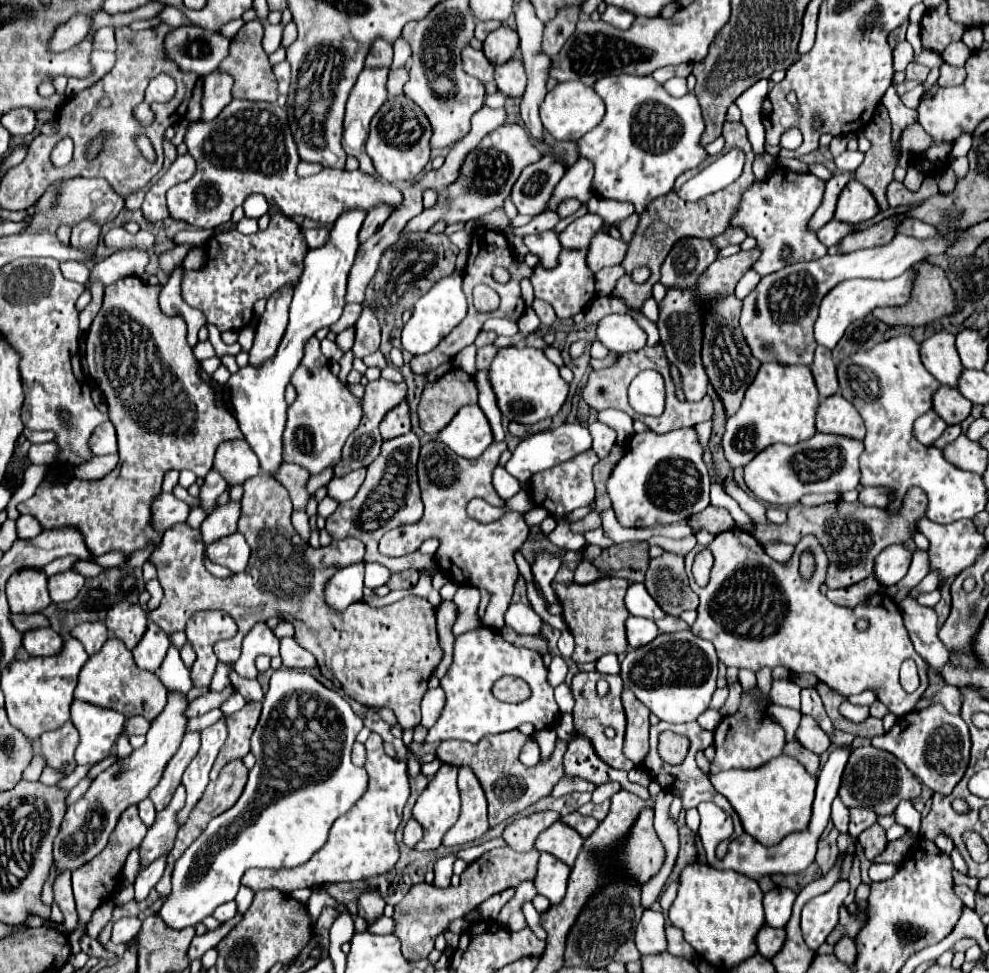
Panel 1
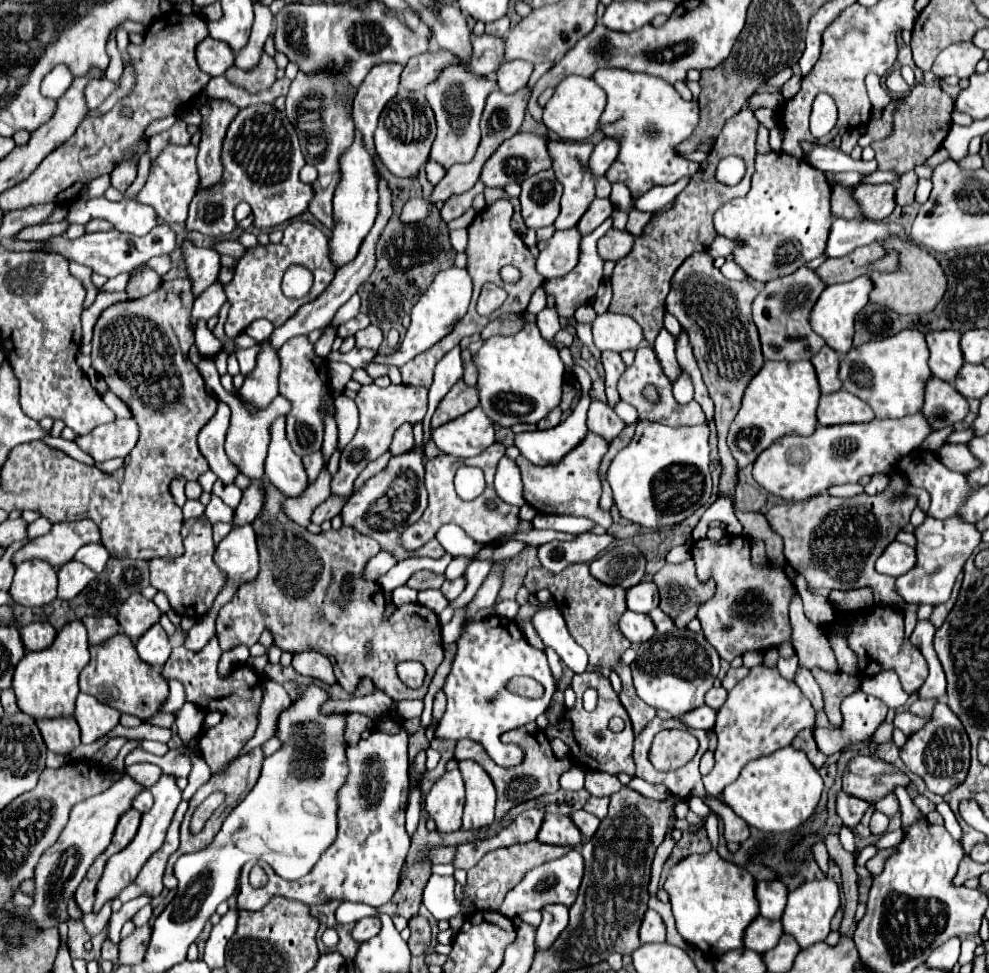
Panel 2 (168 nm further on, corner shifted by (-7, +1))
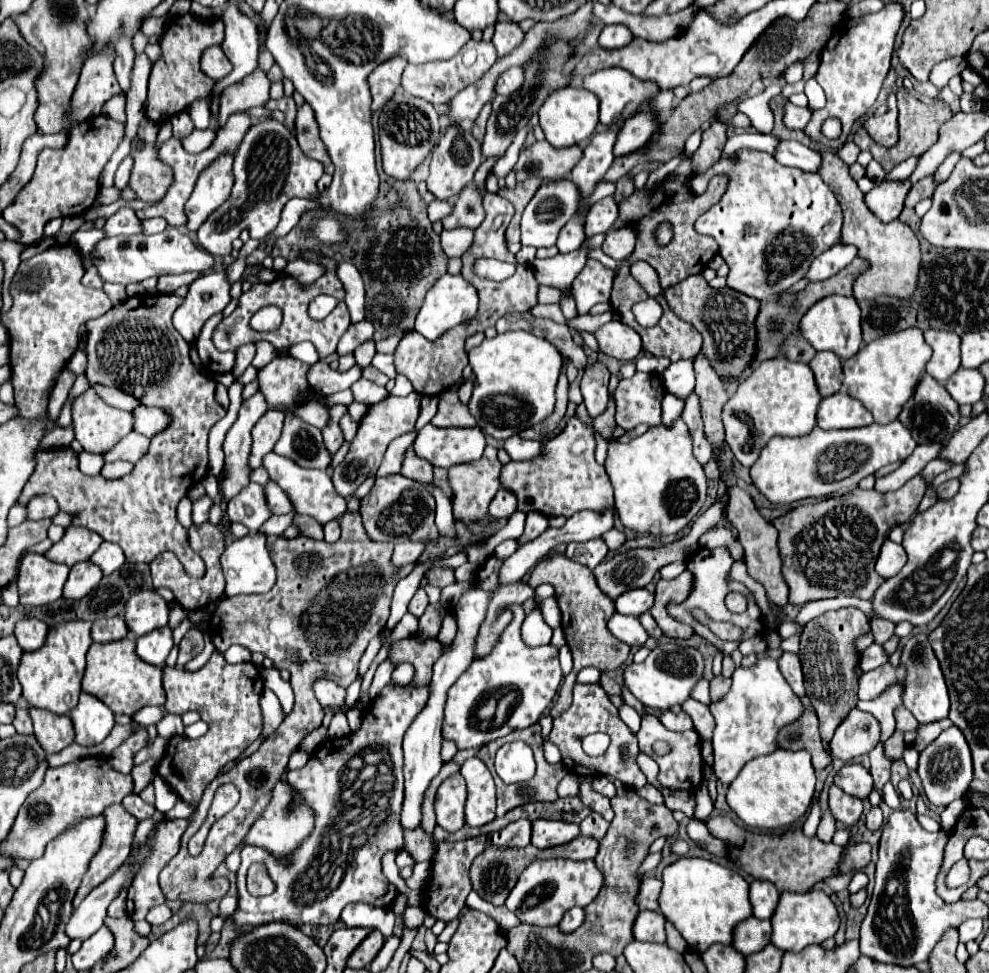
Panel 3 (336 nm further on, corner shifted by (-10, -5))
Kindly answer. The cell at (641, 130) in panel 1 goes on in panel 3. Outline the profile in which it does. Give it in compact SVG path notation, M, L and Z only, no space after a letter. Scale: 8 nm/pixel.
M609 68L609 70L599 70L595 74L589 74L583 78L583 88L591 90L595 96L599 96L599 120L605 126L615 124L617 120L627 120L639 110L649 110L649 98L659 90L657 84L653 82L637 82L627 70L621 68Z

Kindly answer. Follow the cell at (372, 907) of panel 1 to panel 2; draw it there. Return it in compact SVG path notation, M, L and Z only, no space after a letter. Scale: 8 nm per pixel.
M376 916L362 918L360 922L356 922L356 926L354 926L354 930L352 930L352 936L354 936L354 940L358 940L358 942L370 940L372 936L376 936L376 934L380 932L380 926L382 926L382 922L380 922L380 918L376 918Z

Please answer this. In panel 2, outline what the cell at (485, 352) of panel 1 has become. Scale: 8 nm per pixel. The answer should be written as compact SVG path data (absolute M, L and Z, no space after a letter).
M462 352L462 360L464 360L464 378L466 378L466 382L468 384L476 384L478 380L478 368L476 368L476 364L472 362L472 358L468 356L468 352Z

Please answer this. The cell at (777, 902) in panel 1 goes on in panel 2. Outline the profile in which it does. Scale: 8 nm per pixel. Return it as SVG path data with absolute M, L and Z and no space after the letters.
M772 880L772 882L758 882L756 884L756 898L760 902L760 914L768 920L780 920L786 908L788 900L788 888L782 880Z

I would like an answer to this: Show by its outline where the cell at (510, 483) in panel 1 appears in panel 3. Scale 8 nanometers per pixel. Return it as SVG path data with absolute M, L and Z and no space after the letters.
M501 488L495 494L495 498L491 500L491 506L489 506L489 514L493 518L509 518L515 510L517 510L517 498L515 498L515 494L511 494L505 488Z

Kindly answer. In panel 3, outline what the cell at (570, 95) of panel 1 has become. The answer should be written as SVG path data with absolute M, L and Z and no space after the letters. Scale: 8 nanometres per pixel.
M563 86L563 88L557 88L555 92L551 92L545 98L543 106L539 108L539 124L541 124L543 132L545 132L547 142L553 148L567 148L567 146L585 142L595 132L595 126L599 122L597 106L599 106L597 96L591 94L585 88Z

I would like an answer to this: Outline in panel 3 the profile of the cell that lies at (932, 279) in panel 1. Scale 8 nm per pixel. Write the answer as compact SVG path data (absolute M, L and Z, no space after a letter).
M819 150L821 154L821 166L817 174L823 178L823 182L831 188L835 194L839 206L843 208L843 234L841 242L851 244L857 248L857 258L865 260L869 268L857 276L853 282L853 296L857 300L863 298L875 298L881 294L887 296L897 296L897 298L909 298L915 290L917 284L917 274L919 274L919 262L921 262L921 252L919 252L919 240L913 234L913 230L901 222L881 222L863 202L863 194L857 188L855 180L849 176L849 166L833 152L829 150Z

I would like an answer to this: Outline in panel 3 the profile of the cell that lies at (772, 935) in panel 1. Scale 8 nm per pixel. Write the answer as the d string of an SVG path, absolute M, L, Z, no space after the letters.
M747 918L733 928L733 948L741 954L753 954L769 944L771 922L759 918Z

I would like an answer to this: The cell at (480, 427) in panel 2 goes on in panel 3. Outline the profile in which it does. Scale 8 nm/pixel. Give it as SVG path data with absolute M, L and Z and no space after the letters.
M427 424L419 430L413 450L431 466L451 468L481 458L485 436L477 428L437 428Z

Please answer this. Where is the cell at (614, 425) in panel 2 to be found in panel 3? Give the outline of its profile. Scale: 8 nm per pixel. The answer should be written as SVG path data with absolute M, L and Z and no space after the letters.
M595 360L583 370L581 378L581 394L591 418L599 416L607 408L607 384L609 384L609 370L603 362Z

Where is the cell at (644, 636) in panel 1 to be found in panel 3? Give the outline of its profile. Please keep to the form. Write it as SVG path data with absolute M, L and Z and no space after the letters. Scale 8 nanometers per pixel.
M613 614L609 618L609 630L611 630L611 634L615 634L615 638L627 642L629 646L643 646L647 640L645 628L641 626L637 616Z

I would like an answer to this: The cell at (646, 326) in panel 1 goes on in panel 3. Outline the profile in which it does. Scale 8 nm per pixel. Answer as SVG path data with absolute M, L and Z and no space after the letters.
M679 418L671 428L649 428L643 436L633 438L627 444L621 442L609 442L607 458L605 458L605 470L611 478L613 490L615 490L615 506L617 514L625 528L633 532L653 534L653 536L667 536L681 532L701 510L705 496L707 496L707 480L701 464L693 460L691 450L691 436L685 426L685 422Z

